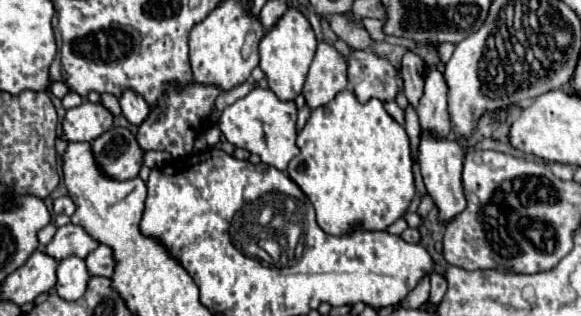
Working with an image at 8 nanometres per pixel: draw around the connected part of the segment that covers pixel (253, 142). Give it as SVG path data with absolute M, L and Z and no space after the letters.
M256 87L246 97L238 99L230 107L224 109L218 127L228 143L234 147L242 147L250 153L260 155L266 165L272 165L280 171L286 171L290 159L298 153L296 147L296 105L292 101L280 101L270 89Z

